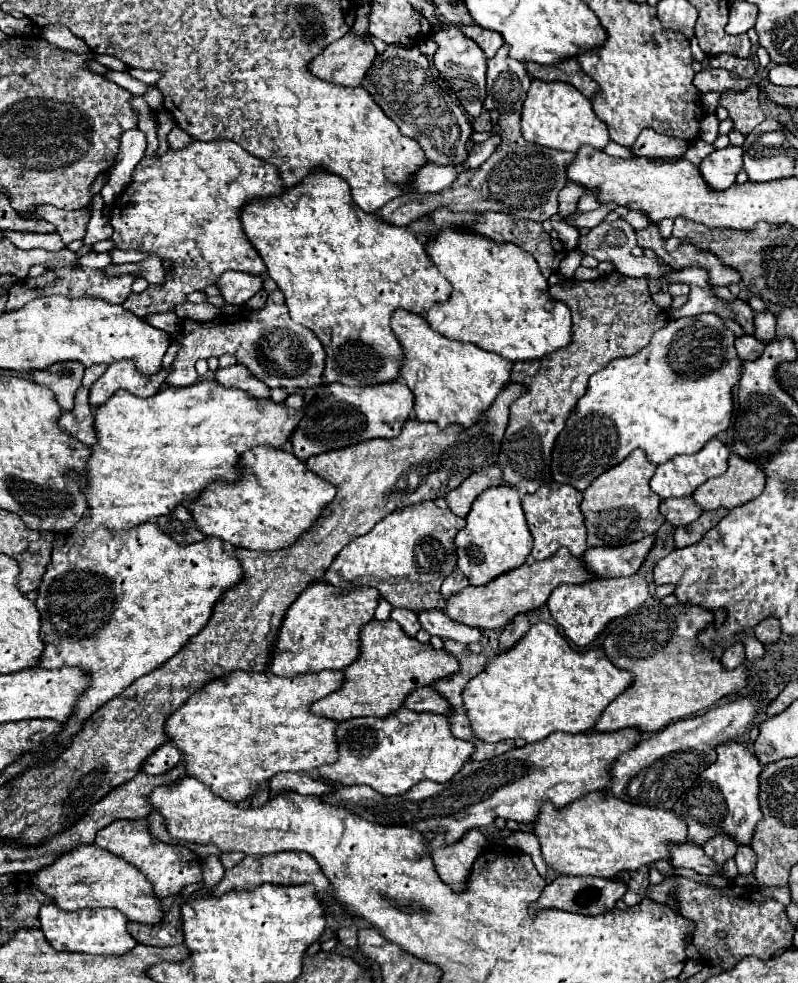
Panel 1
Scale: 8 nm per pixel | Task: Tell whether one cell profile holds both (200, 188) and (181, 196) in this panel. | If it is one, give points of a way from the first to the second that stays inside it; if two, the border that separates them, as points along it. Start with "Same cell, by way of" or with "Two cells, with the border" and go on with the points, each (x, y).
Same cell, by way of (190, 188)

